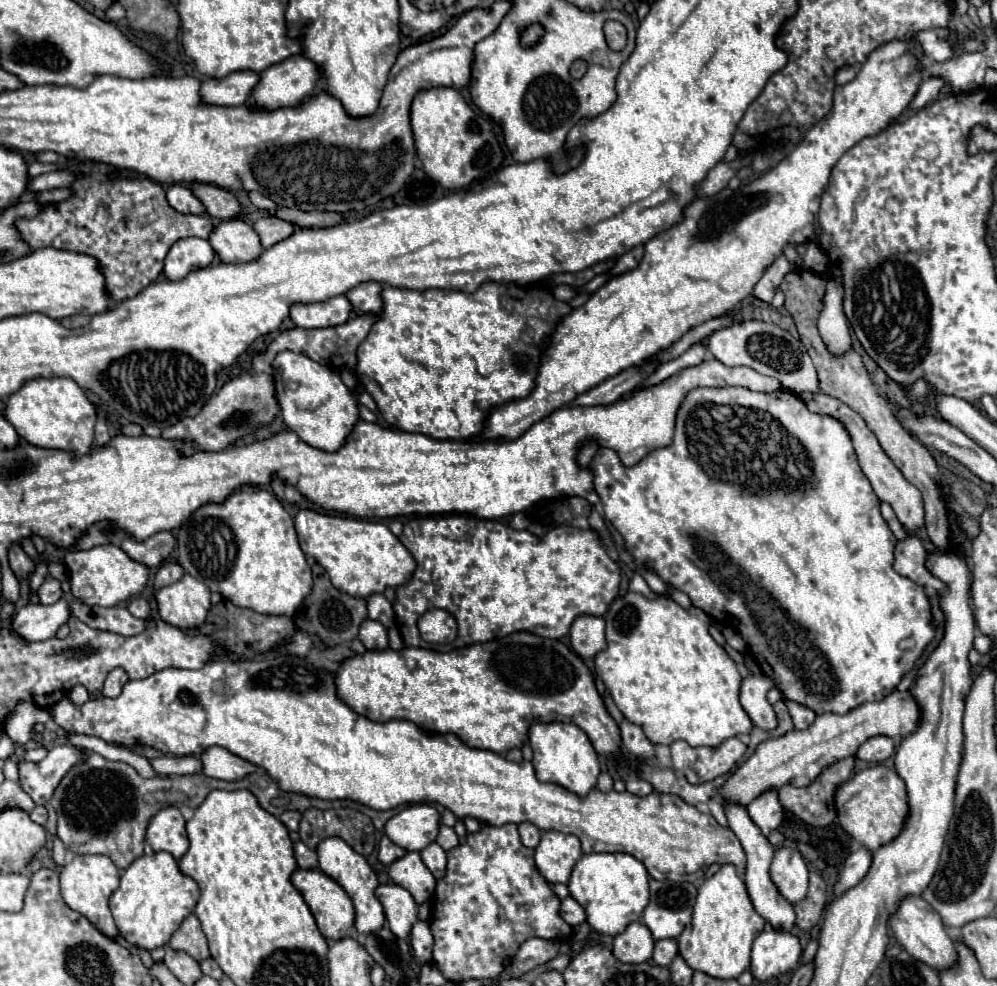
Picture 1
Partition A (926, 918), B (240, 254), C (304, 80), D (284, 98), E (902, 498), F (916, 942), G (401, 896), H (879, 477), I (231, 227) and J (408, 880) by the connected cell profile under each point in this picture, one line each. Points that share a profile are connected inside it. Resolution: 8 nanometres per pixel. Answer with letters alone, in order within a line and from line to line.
A F
B I
C D
E H
G
J

